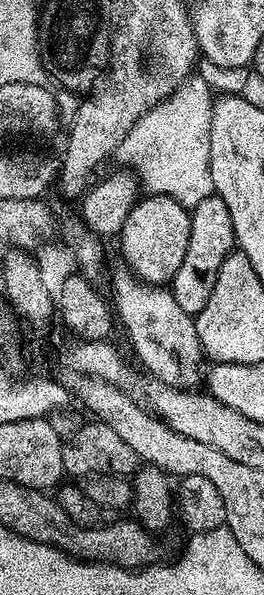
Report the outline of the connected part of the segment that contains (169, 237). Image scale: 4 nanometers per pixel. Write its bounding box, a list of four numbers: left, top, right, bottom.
[118,195,192,285]

